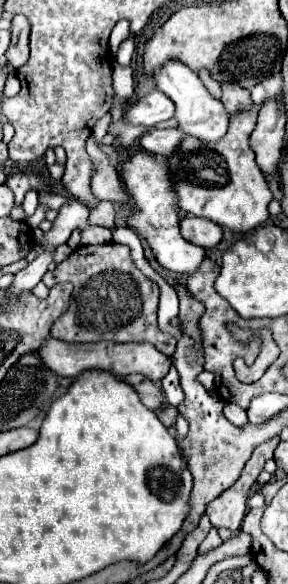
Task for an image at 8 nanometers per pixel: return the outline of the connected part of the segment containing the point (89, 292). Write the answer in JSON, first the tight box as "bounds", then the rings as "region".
{"bounds":[42,242,176,356],"region":[[[108,242],[100,246],[80,246],[56,270],[46,272],[42,282],[52,288],[56,282],[72,282],[72,304],[50,328],[50,336],[66,342],[152,342],[162,354],[172,356],[176,340],[158,330],[158,286],[148,280],[130,260],[130,250],[124,244]]]}

